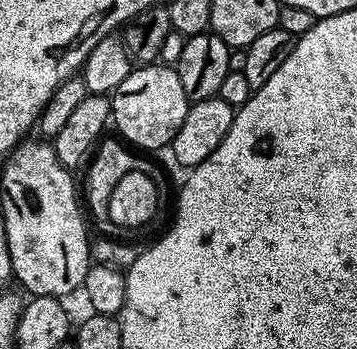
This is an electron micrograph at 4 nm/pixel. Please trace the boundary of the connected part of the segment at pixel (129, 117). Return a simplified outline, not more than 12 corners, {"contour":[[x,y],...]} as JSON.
{"contour":[[175,66],[136,67],[110,92],[111,126],[167,148],[190,106]]}

